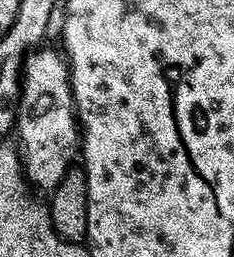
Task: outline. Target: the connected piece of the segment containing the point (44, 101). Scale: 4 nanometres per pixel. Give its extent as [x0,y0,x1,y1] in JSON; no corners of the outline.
[16,50,80,193]

